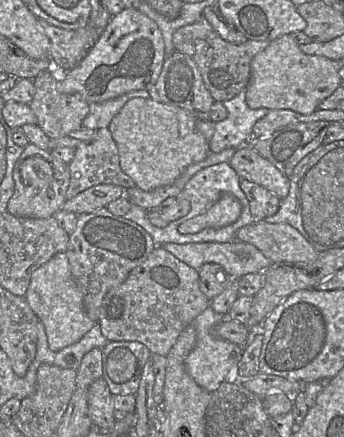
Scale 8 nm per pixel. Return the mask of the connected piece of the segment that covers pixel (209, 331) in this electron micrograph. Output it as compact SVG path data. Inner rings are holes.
M209 306L191 323L196 330L196 345L185 360L185 367L191 378L207 392L215 391L225 381L230 369L238 365L244 348L215 335L216 327L224 318Z

